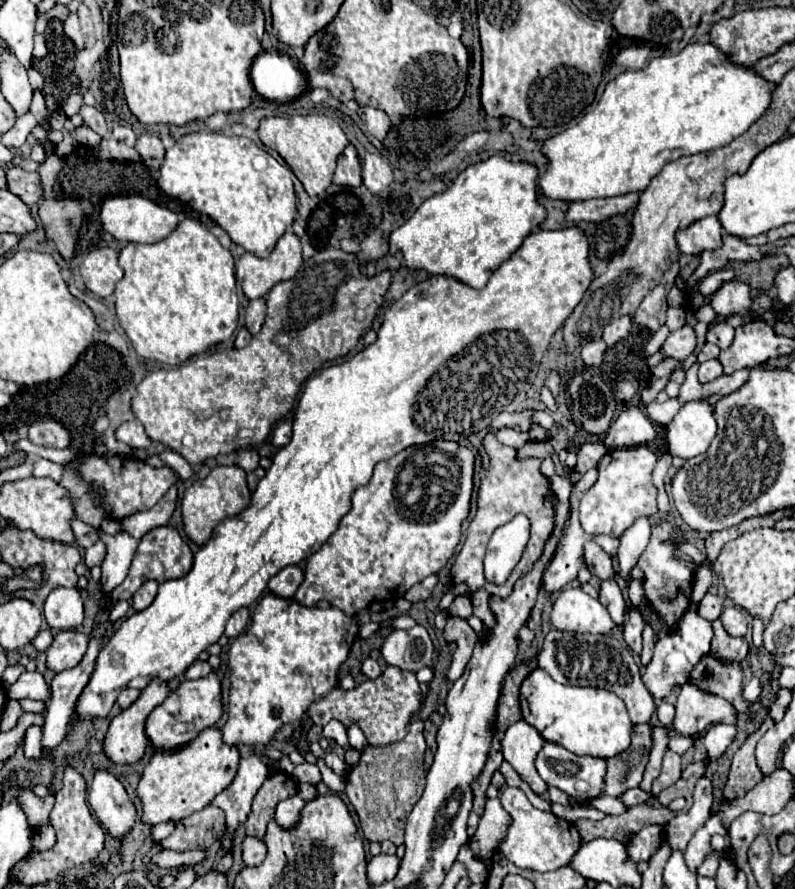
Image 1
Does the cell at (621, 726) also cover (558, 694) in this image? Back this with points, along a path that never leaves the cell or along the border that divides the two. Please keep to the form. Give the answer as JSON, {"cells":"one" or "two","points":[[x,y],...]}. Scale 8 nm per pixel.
{"cells":"one","points":[[585,719]]}

